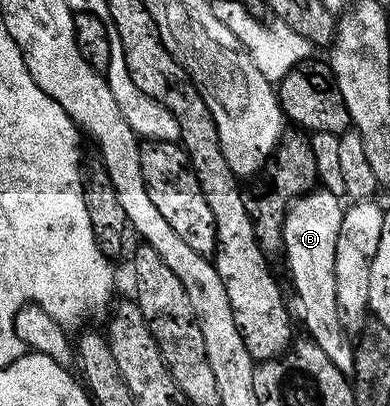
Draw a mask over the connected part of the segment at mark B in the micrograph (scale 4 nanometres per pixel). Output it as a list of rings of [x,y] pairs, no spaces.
[[[323,186],[299,196],[284,213],[282,256],[288,259],[288,272],[296,287],[307,335],[322,346],[326,358],[330,358],[340,372],[348,374],[355,369],[356,353],[353,341],[340,321],[338,290],[334,282],[334,250],[338,250],[338,230],[342,230],[344,209],[341,197],[330,194]]]

